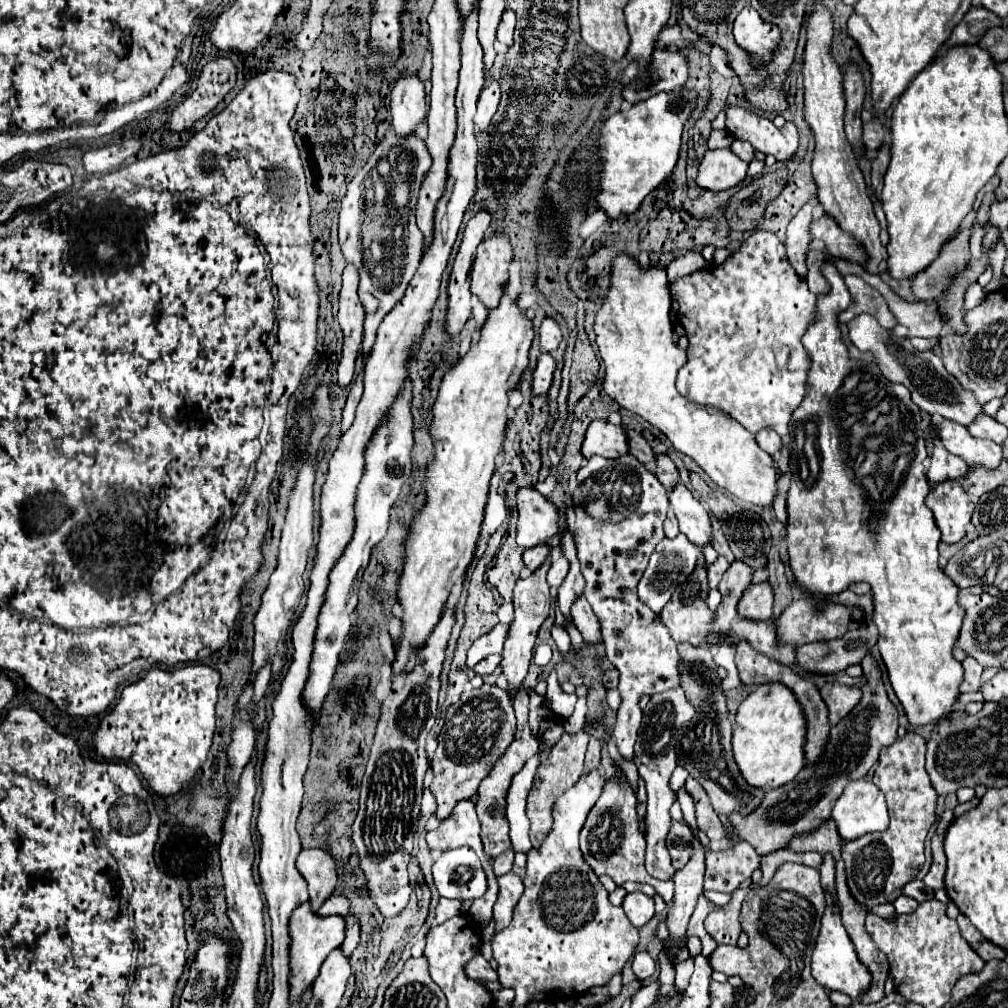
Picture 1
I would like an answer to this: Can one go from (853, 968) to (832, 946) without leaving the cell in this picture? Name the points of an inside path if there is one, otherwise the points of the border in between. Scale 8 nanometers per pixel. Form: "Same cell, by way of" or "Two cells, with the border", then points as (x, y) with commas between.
Same cell, by way of (841, 961)

